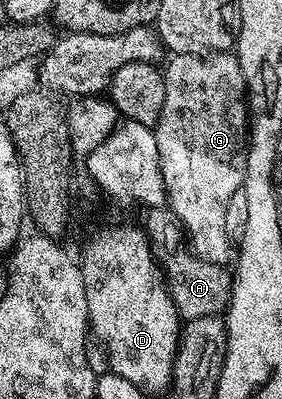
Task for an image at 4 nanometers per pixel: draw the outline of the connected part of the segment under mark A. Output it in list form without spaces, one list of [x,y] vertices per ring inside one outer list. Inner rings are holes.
[[[164,204],[155,205],[144,210],[143,228],[157,264],[165,275],[165,284],[175,303],[177,313],[185,321],[194,321],[200,317],[212,317],[220,314],[228,306],[229,295],[233,292],[233,279],[230,270],[223,265],[204,261],[192,248],[187,247],[184,229],[172,209]]]

